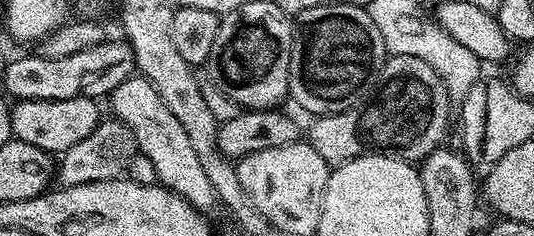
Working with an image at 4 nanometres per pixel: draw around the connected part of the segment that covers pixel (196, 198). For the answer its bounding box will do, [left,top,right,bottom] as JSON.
[107,77,218,213]

